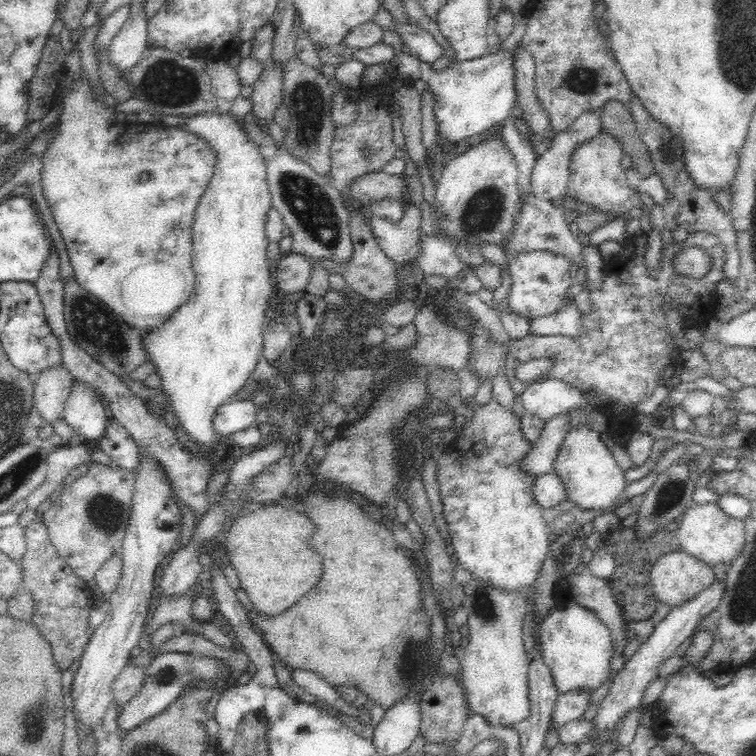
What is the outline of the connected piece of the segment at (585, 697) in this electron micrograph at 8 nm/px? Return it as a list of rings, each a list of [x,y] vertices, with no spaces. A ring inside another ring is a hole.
[[[575,691],[560,695],[549,728],[559,732],[565,723],[581,718],[589,706],[591,694],[590,691]]]

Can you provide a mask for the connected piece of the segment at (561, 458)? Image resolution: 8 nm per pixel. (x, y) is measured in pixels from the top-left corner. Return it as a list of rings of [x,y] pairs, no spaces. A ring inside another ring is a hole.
[[[574,426],[563,437],[556,456],[553,471],[562,481],[567,500],[582,510],[614,511],[620,502],[620,494],[626,488],[624,471],[618,466],[612,452],[600,439],[599,432],[589,426]]]

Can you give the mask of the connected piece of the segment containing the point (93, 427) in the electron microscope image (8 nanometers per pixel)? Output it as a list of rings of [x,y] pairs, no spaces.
[[[93,386],[73,387],[66,400],[62,417],[81,443],[97,444],[109,424],[98,395],[99,390]]]

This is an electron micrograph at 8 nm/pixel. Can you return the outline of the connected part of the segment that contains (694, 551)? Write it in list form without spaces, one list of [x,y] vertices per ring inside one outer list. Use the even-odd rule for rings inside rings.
[[[717,503],[692,504],[682,512],[675,537],[681,550],[690,556],[714,567],[720,562],[727,566],[742,552],[745,540],[745,524],[743,520],[728,516]]]

